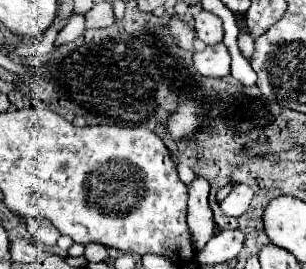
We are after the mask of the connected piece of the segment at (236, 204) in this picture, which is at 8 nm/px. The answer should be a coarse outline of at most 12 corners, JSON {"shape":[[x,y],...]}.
{"shape":[[235,185],[221,205],[225,215],[241,217],[249,209],[253,189]]}

